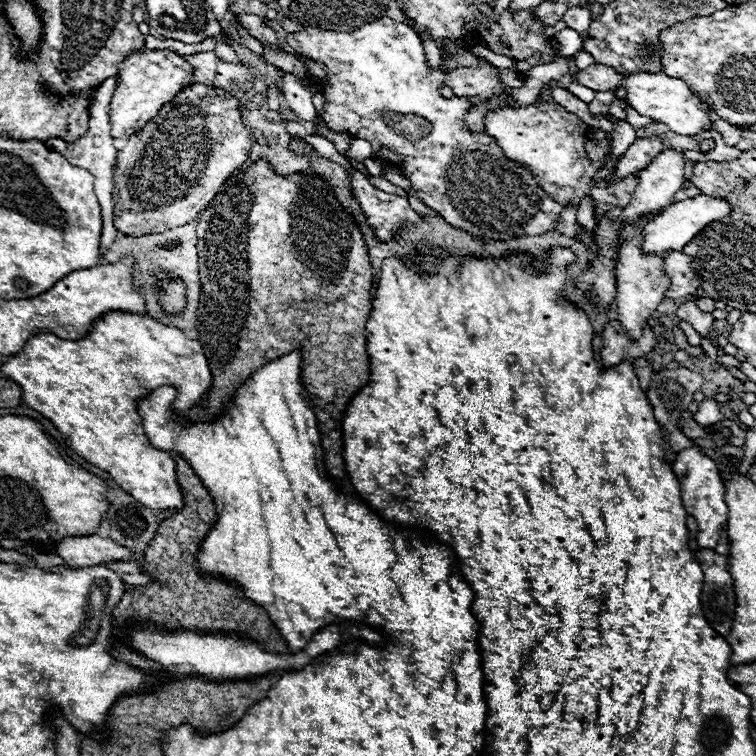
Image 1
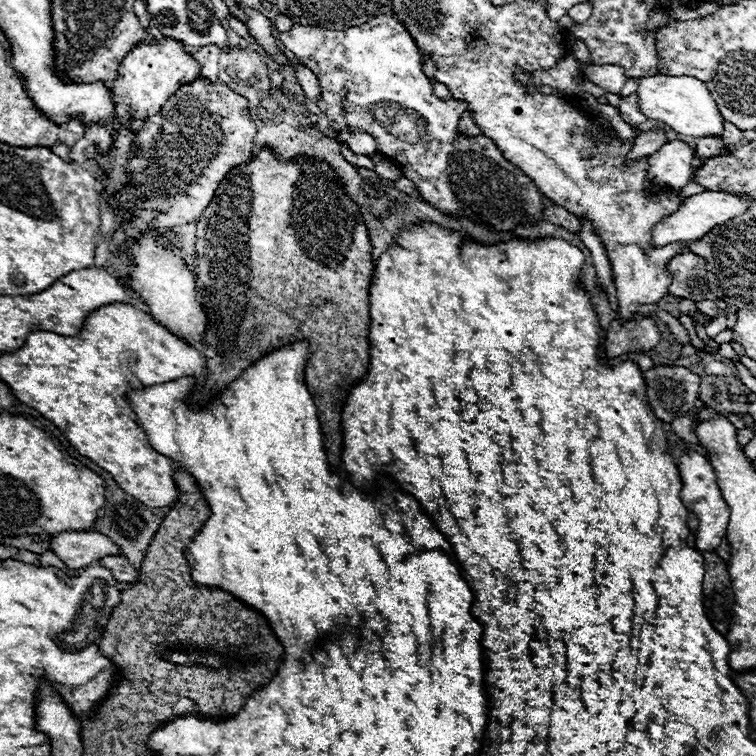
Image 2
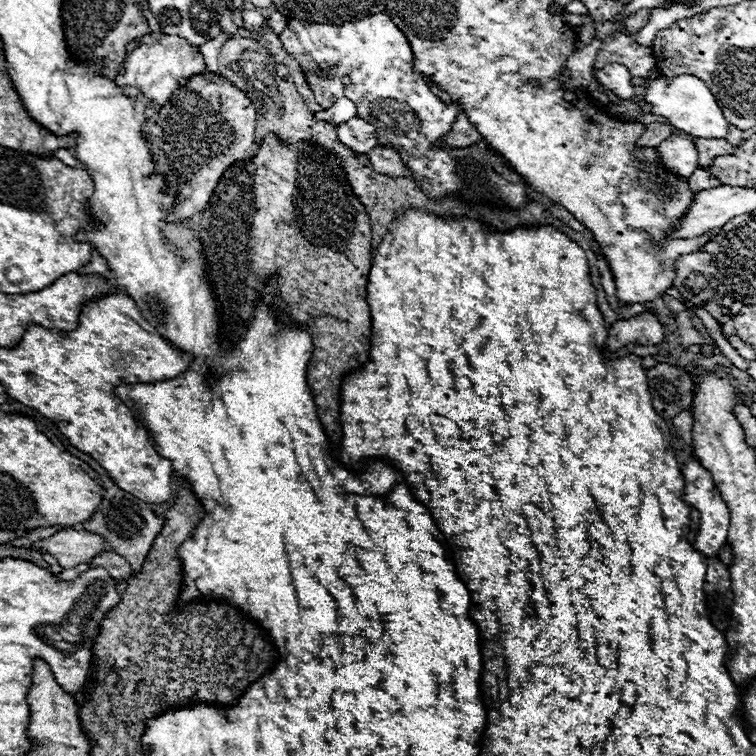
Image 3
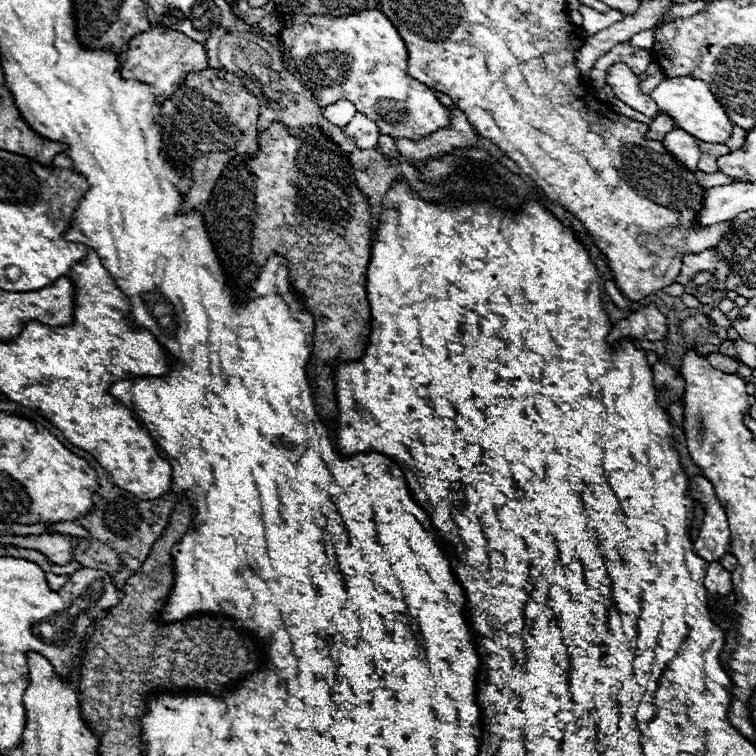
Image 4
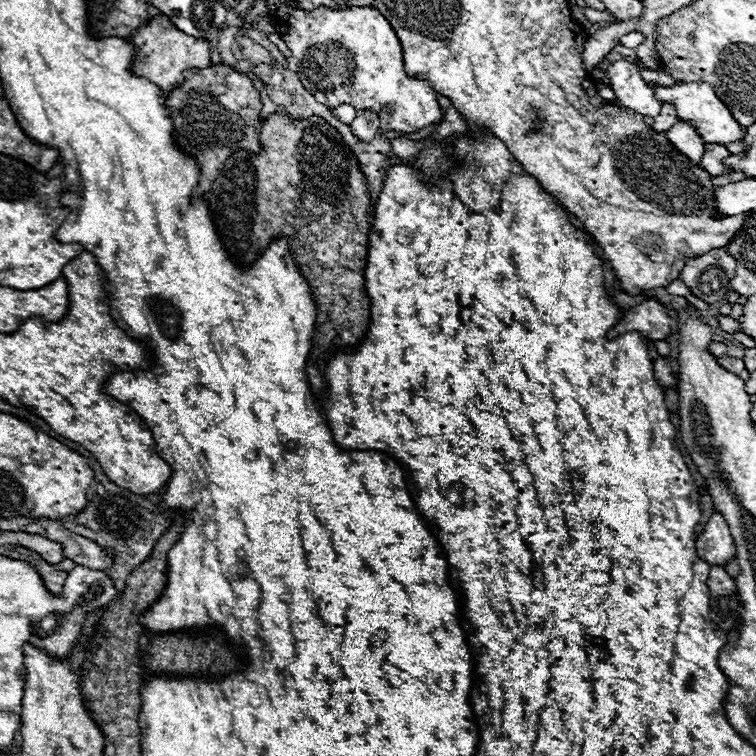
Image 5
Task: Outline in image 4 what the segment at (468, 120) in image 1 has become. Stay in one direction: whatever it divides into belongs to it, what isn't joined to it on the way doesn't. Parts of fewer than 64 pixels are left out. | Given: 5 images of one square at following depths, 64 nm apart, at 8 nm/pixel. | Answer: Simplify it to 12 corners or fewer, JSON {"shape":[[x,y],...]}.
{"shape":[[464,112],[420,140],[396,138],[400,156],[424,160],[456,148],[476,146],[476,130]]}

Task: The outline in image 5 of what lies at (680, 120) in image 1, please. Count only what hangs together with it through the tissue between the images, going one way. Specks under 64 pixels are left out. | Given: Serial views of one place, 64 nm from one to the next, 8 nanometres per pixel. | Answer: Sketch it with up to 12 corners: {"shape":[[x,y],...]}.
{"shape":[[706,82],[656,86],[704,142],[728,144],[744,128]]}

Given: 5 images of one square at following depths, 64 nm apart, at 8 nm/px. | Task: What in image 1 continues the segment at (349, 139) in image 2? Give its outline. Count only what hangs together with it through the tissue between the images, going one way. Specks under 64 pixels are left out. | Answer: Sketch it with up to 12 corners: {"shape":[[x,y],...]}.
{"shape":[[352,138],[348,156],[356,162],[374,154],[364,138]]}

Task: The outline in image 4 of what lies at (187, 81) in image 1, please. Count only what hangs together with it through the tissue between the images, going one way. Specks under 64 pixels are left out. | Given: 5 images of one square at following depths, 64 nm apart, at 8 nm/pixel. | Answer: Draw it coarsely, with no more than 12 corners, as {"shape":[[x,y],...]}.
{"shape":[[162,24],[136,34],[122,76],[158,104],[208,68],[204,44]]}

